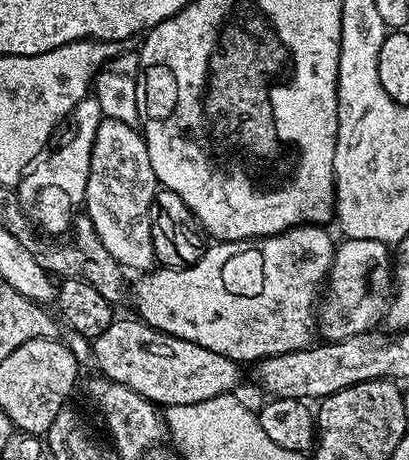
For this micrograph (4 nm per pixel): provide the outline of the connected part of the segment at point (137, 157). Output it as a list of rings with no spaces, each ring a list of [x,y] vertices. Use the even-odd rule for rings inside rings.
[[[104,117],[95,128],[89,179],[87,184],[82,186],[81,193],[87,200],[85,213],[92,220],[96,235],[100,237],[109,255],[113,255],[113,259],[122,265],[124,270],[147,271],[156,264],[151,234],[151,212],[155,203],[156,188],[153,163],[149,163],[147,140],[142,132],[129,123],[121,123],[116,117]]]

